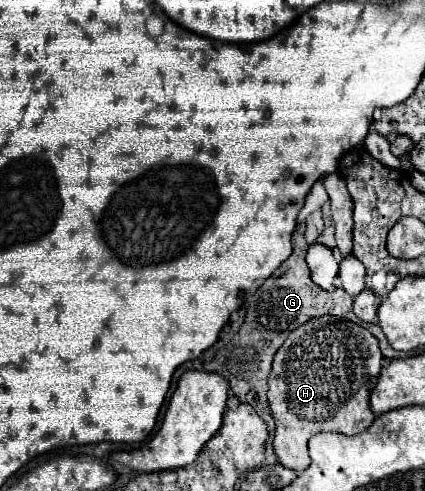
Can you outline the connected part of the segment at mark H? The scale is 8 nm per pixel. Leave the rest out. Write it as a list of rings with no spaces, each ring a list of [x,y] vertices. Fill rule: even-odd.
[[[318,316],[292,330],[278,348],[268,376],[268,404],[276,420],[274,452],[282,466],[304,472],[308,468],[308,440],[318,432],[358,434],[374,422],[370,392],[384,366],[378,340],[362,326]],[[318,370],[318,372],[310,372]]]

